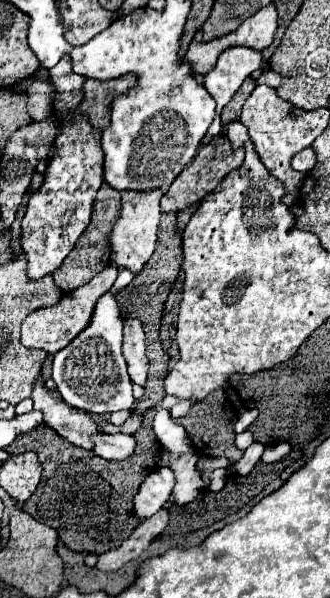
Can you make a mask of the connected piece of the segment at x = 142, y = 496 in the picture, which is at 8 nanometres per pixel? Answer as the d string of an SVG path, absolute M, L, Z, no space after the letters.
M170 468L154 470L148 476L148 480L140 486L140 492L136 494L136 500L134 500L136 516L140 516L140 520L146 520L152 514L156 514L168 500L172 488L174 488L172 470Z

